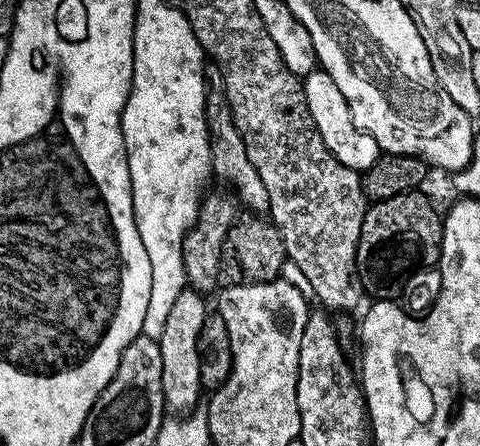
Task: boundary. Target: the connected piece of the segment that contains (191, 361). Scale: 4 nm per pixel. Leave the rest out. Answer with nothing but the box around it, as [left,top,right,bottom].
[158,288,208,416]

